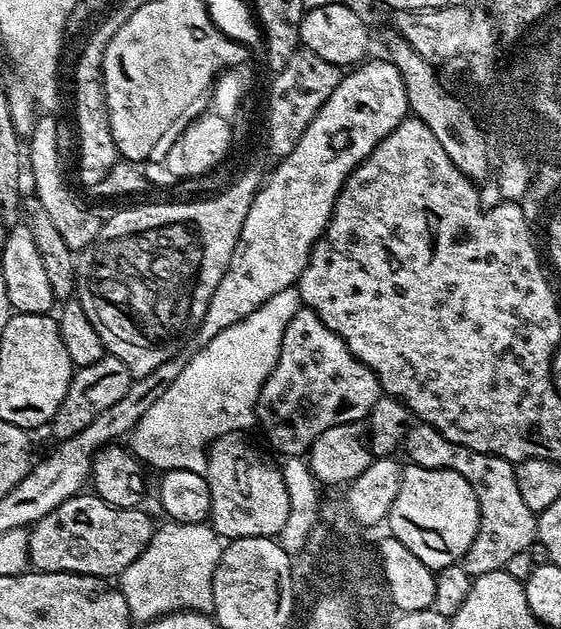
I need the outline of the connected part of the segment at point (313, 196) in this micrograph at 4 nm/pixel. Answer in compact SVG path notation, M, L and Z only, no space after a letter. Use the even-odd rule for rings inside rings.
M370 58L340 76L334 92L315 113L295 149L279 160L277 168L262 182L251 201L251 209L247 209L247 221L243 221L243 229L239 233L235 253L227 265L227 273L223 273L223 281L219 281L219 289L215 289L211 305L207 305L207 313L203 313L203 321L193 333L191 343L194 348L207 345L211 337L255 313L255 309L275 297L275 293L296 284L309 263L313 246L325 233L346 177L373 152L383 137L387 137L387 133L391 133L410 114L407 89L403 85L403 77L399 77L399 69L395 69L388 58L380 58Z

